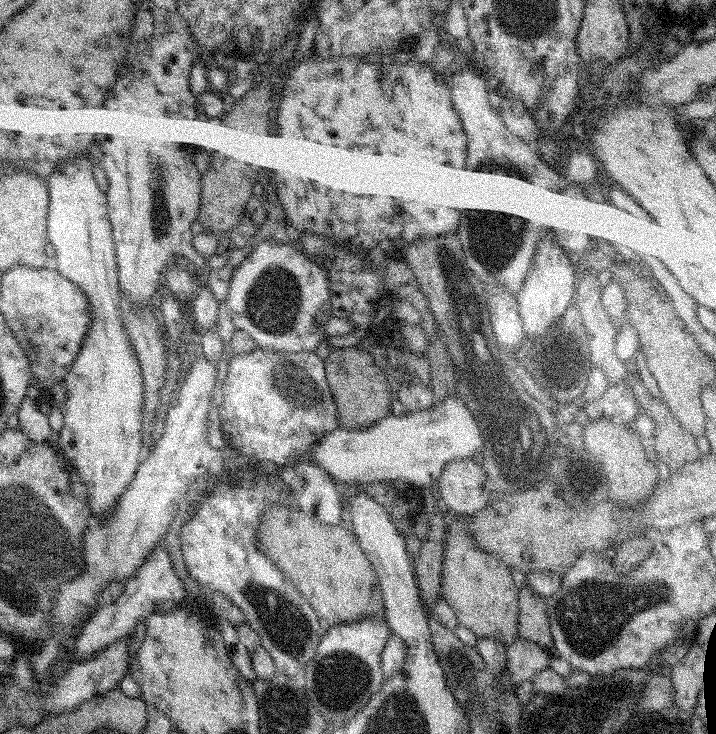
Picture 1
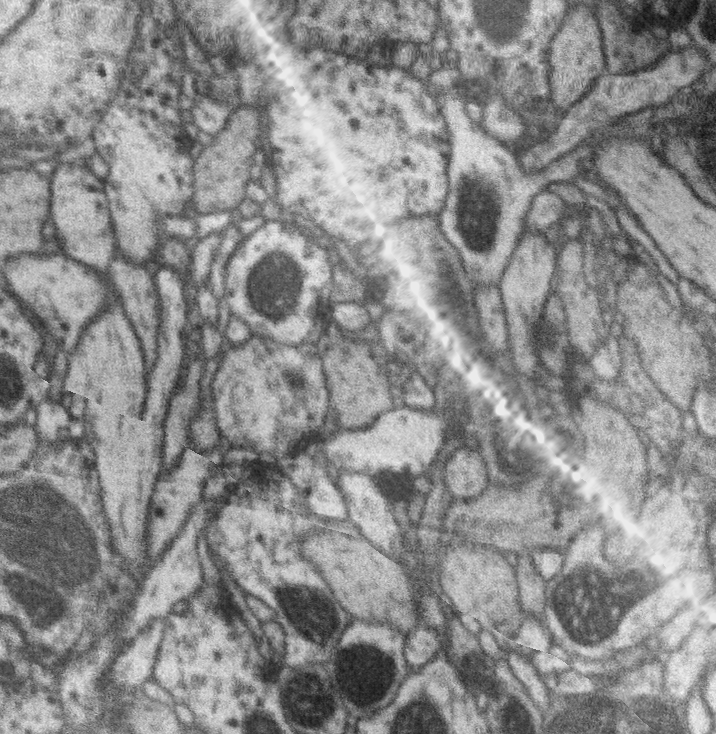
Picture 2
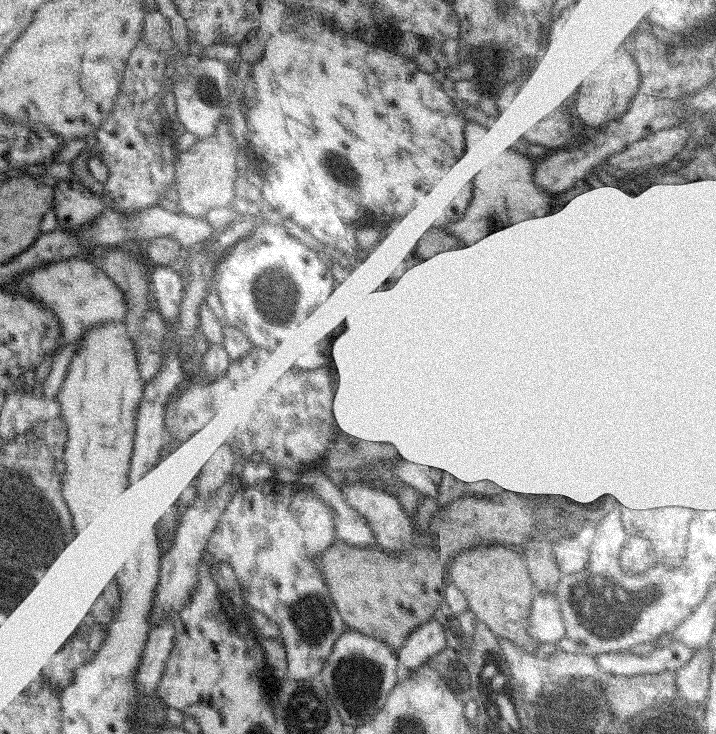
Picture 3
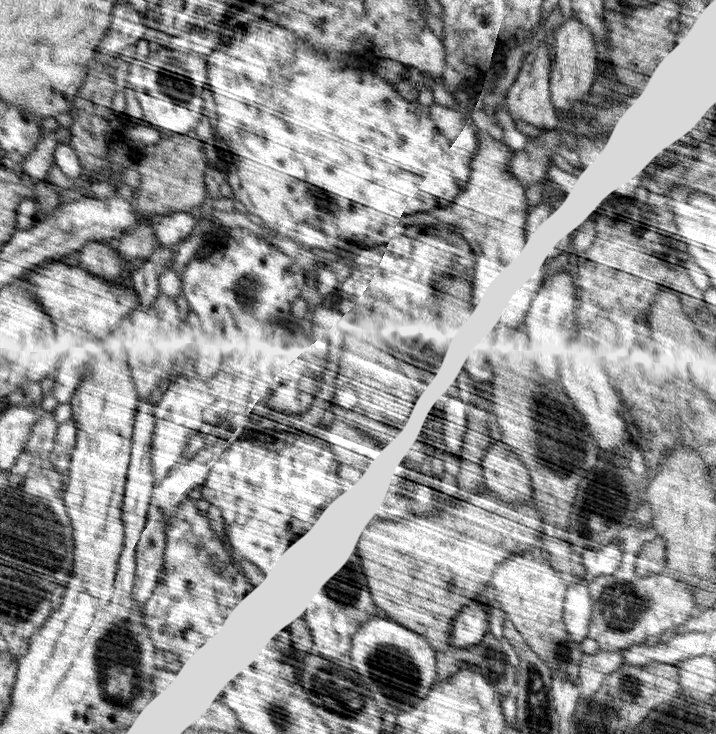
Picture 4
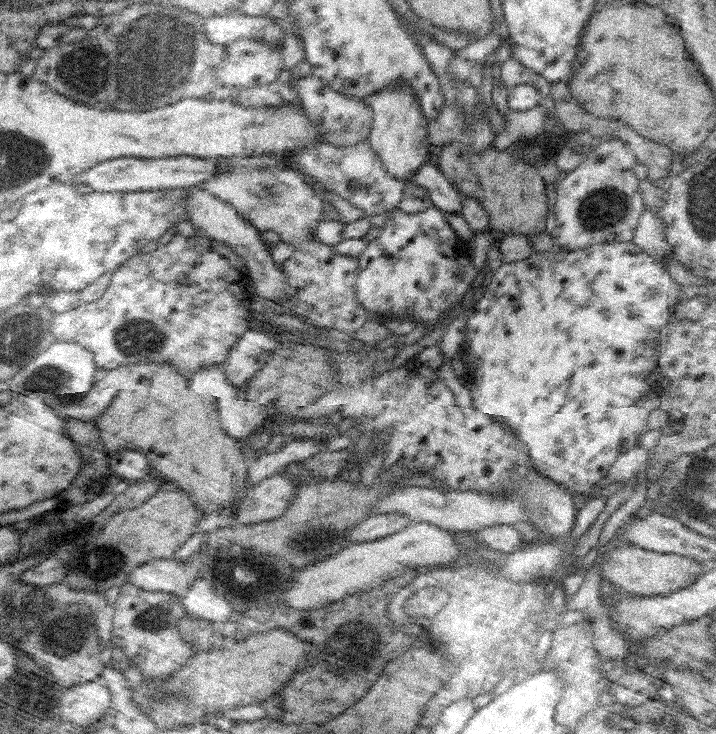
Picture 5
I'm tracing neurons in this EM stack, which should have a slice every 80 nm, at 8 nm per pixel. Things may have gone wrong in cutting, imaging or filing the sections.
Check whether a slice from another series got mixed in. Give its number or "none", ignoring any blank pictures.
none

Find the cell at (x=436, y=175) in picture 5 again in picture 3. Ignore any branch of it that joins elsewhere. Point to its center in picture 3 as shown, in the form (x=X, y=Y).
(x=167, y=284)

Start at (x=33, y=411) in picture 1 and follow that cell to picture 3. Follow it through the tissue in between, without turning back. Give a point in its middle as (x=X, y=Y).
(x=22, y=411)

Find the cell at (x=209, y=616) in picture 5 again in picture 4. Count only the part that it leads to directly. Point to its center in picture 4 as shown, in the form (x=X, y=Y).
(x=600, y=561)

